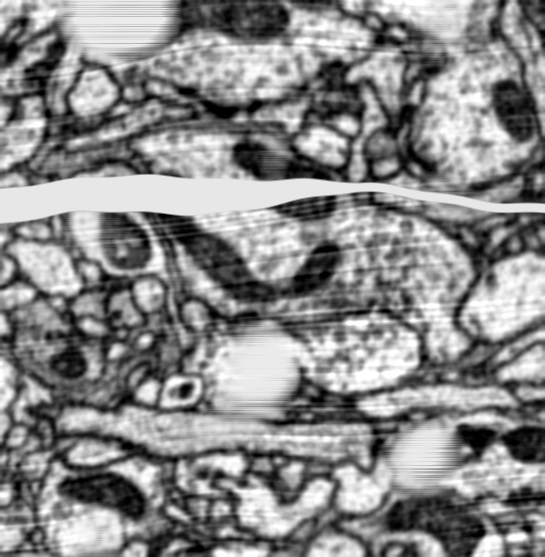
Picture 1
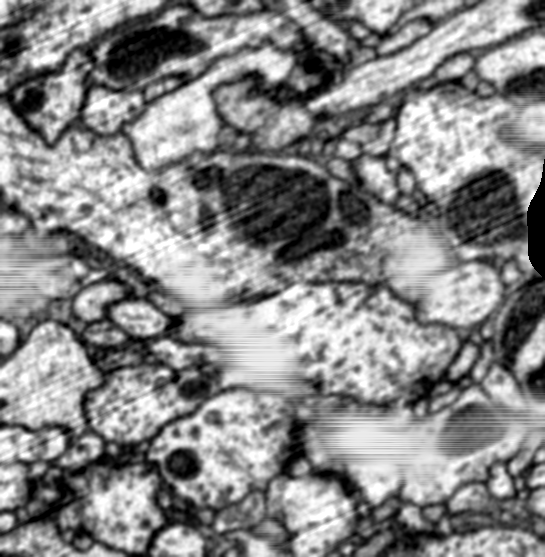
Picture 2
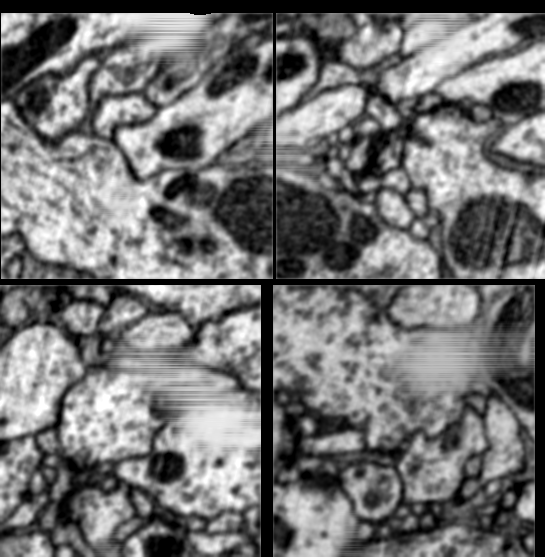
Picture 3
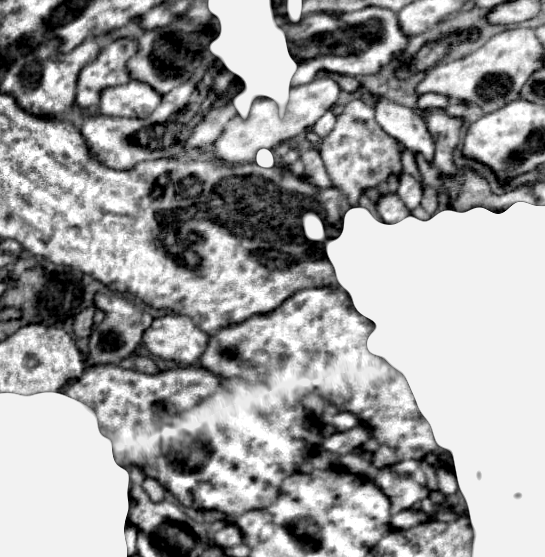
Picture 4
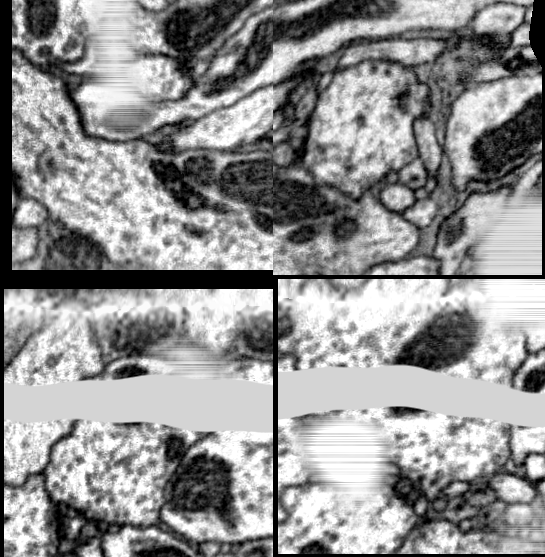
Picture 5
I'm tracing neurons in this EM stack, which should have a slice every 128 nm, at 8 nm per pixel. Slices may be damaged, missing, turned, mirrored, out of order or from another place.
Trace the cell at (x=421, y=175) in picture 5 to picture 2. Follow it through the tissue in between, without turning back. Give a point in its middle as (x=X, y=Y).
(x=407, y=182)

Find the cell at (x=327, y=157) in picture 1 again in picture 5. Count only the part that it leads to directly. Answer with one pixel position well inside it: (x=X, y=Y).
(x=396, y=198)

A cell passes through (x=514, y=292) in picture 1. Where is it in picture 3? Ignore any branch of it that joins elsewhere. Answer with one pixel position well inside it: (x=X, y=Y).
(x=451, y=303)

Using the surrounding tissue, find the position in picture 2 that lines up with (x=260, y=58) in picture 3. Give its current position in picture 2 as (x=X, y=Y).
(x=259, y=46)

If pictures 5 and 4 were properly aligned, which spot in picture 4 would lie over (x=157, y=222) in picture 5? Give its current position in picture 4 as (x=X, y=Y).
(x=147, y=254)

